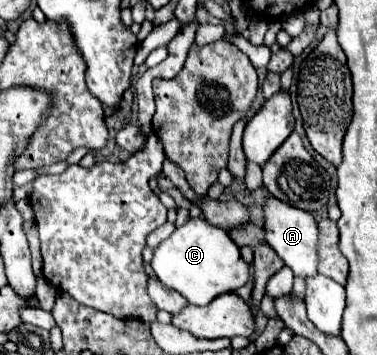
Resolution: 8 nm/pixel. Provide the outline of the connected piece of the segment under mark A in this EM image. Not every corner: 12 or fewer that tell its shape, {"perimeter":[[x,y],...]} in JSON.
{"perimeter":[[265,203],[265,239],[293,271],[317,271],[319,227],[311,213]]}

